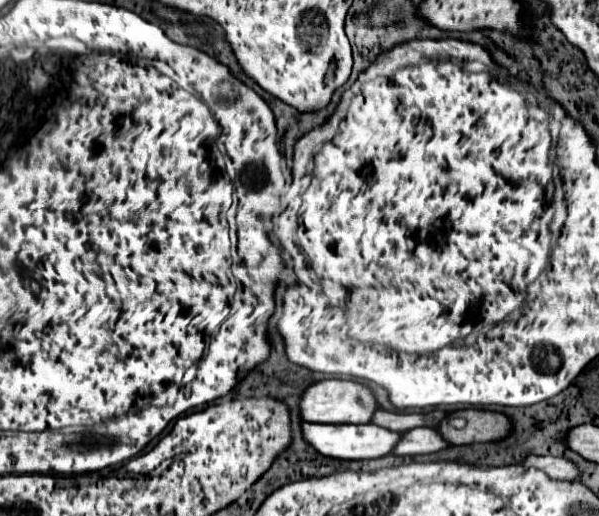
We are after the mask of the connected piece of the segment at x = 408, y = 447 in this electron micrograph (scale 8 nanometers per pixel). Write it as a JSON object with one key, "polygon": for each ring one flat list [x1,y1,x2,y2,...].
{"polygon":[[418,427,402,433,400,443,396,443,392,449,392,455,424,455,436,453,444,447,448,447,448,443,438,435,438,431,430,427]]}

